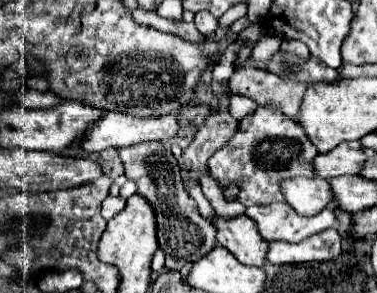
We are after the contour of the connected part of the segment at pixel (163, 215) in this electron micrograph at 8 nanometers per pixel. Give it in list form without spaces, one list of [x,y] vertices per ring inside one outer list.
[[[144,141],[132,147],[124,147],[118,153],[126,169],[126,179],[136,181],[136,193],[144,197],[154,209],[156,237],[158,247],[164,251],[166,257],[166,269],[182,271],[188,263],[206,255],[210,247],[216,247],[214,227],[210,227],[210,223],[198,213],[196,201],[190,199],[190,195],[184,191],[178,161],[168,145],[158,141]]]

